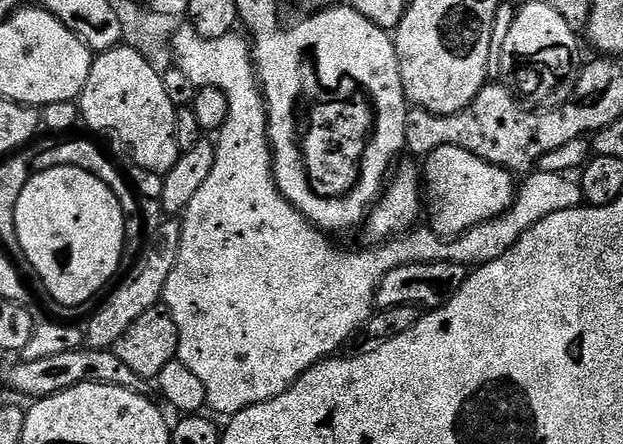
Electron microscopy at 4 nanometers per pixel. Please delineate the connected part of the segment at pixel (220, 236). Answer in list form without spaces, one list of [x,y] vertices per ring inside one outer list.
[[[184,23],[170,40],[170,48],[172,47],[172,53],[176,56],[176,65],[180,68],[181,75],[188,77],[192,87],[196,89],[218,87],[224,92],[230,103],[230,111],[228,112],[226,123],[218,131],[220,141],[217,140],[215,142],[216,158],[214,159],[214,171],[210,171],[206,183],[202,183],[202,187],[198,187],[198,195],[194,195],[194,199],[190,199],[187,209],[182,214],[182,224],[184,227],[182,231],[182,247],[178,251],[178,263],[174,263],[174,271],[170,271],[170,279],[164,288],[163,299],[163,304],[170,311],[174,323],[178,323],[178,339],[180,340],[178,360],[186,363],[186,367],[190,367],[190,371],[194,371],[194,375],[198,375],[198,379],[202,379],[202,387],[206,387],[207,408],[209,410],[213,409],[213,411],[211,410],[213,414],[225,413],[225,415],[241,413],[246,411],[246,407],[257,405],[258,403],[266,403],[270,399],[282,395],[282,391],[290,388],[311,365],[316,365],[318,362],[333,356],[339,350],[336,349],[339,345],[344,345],[351,339],[352,333],[358,332],[359,329],[361,332],[365,328],[368,318],[373,316],[376,303],[376,288],[379,287],[382,279],[390,270],[397,269],[403,265],[425,265],[435,261],[453,261],[465,267],[479,267],[486,263],[494,263],[494,259],[502,259],[502,255],[506,255],[506,251],[510,251],[510,247],[514,247],[514,243],[518,243],[518,239],[522,239],[522,235],[526,235],[526,231],[530,231],[530,227],[534,227],[546,215],[557,213],[566,208],[563,193],[565,178],[554,173],[536,171],[527,178],[529,181],[524,186],[523,184],[519,186],[518,194],[512,206],[501,214],[500,217],[495,217],[492,221],[476,225],[472,229],[466,230],[465,233],[458,234],[456,237],[442,239],[429,227],[417,227],[411,233],[406,233],[402,237],[394,237],[391,241],[385,241],[382,245],[364,247],[368,249],[362,250],[361,253],[339,253],[338,250],[332,249],[331,243],[327,241],[329,238],[321,230],[317,229],[312,222],[307,221],[286,200],[282,195],[282,191],[276,185],[276,178],[272,172],[272,147],[268,144],[268,106],[264,104],[264,95],[256,75],[256,66],[252,59],[249,42],[245,38],[243,41],[238,34],[239,32],[233,31],[227,33],[225,37],[210,39],[209,37],[203,37],[191,24]]]

